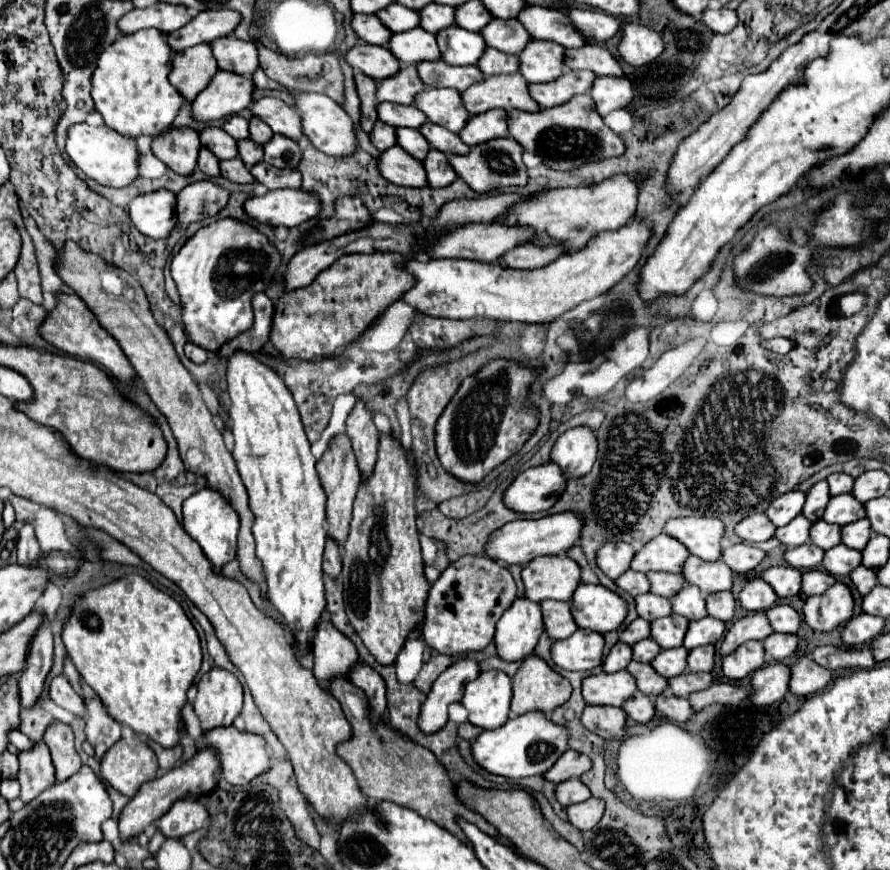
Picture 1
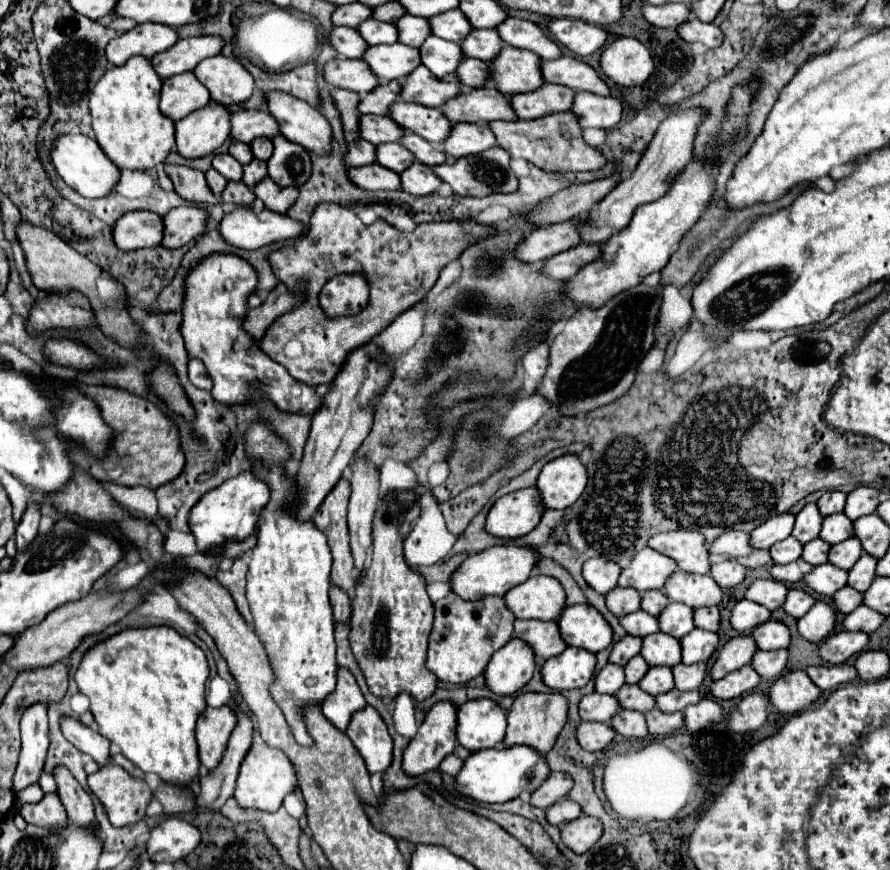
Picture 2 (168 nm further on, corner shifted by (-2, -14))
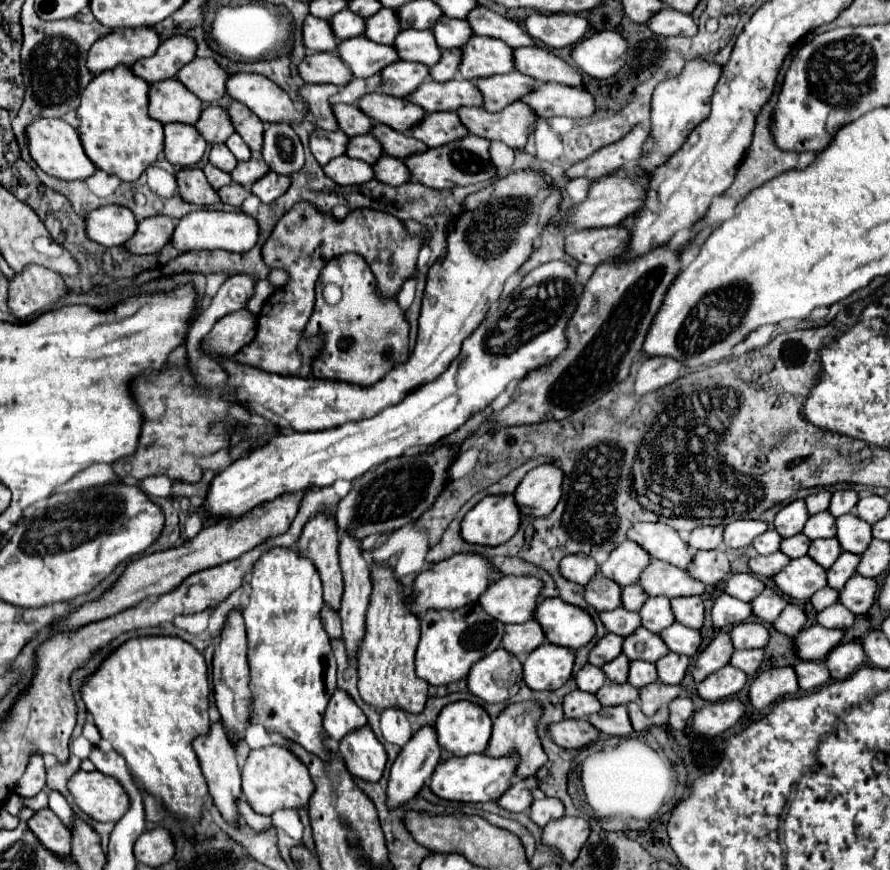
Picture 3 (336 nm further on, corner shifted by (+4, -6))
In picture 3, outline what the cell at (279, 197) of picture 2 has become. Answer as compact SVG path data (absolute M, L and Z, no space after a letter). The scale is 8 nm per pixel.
M268 172L266 176L262 176L260 180L256 180L252 184L252 194L256 194L264 204L270 204L276 198L280 198L288 188L290 188L290 178L288 176Z

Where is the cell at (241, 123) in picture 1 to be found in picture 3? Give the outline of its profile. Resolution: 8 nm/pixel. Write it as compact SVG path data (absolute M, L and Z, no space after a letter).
M232 134L232 136L226 140L226 146L228 146L228 150L230 150L238 160L248 160L248 158L250 158L250 148L246 148L246 142L244 142L238 134Z

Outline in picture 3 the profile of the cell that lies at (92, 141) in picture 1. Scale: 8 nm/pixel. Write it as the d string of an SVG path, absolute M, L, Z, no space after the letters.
M46 118L34 120L26 128L26 136L28 136L32 158L50 176L58 176L58 178L68 180L68 182L70 180L86 180L88 176L92 176L98 170L94 166L94 162L86 156L84 146L80 142L80 134L76 132L76 128L72 128L64 120L46 120Z

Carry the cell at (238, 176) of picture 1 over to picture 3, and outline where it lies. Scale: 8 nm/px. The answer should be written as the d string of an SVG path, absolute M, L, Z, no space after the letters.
M232 182L232 184L224 186L224 188L220 188L218 194L220 194L220 200L222 200L224 204L232 204L232 206L240 208L242 202L250 196L250 190L246 190L242 184Z

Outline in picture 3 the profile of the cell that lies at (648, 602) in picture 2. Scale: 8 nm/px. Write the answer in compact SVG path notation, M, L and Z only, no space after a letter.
M630 584L626 588L622 588L622 606L628 610L640 610L642 604L646 602L646 592L640 588L640 584Z

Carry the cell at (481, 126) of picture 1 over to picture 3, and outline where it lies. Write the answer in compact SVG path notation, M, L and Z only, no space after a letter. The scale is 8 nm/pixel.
M434 112L412 128L412 136L430 148L436 148L468 136L468 130L456 112Z

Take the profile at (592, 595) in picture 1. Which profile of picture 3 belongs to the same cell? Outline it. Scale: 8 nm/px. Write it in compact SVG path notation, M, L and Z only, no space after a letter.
M546 598L534 612L546 638L552 644L578 650L596 636L594 618L580 606L568 604L562 598Z

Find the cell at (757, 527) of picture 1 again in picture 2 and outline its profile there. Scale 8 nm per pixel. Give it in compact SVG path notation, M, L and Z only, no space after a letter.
M728 530L728 532L720 534L716 540L712 540L708 544L708 548L710 548L710 554L724 554L728 558L746 556L752 552L750 534L738 532L738 530Z

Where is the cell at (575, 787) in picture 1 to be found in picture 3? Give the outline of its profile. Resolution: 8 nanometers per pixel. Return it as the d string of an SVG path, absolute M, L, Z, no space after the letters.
M542 798L534 800L530 806L530 818L538 826L546 826L550 820L562 818L564 816L564 804L558 798Z

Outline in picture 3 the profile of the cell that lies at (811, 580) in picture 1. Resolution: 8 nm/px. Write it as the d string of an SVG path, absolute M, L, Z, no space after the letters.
M766 588L758 598L752 600L752 608L754 608L754 614L762 620L762 622L774 622L780 612L788 606L788 600L774 592L772 588Z

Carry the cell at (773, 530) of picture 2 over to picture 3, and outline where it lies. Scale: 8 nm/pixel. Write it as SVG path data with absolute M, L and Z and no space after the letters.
M736 520L726 526L724 548L746 548L754 542L756 536L764 534L770 528L766 520Z

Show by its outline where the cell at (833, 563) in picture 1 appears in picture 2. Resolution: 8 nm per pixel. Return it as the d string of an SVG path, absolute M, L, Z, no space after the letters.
M826 562L826 564L814 566L814 570L808 576L804 576L802 582L808 586L808 590L820 596L834 596L834 592L846 586L848 574Z

